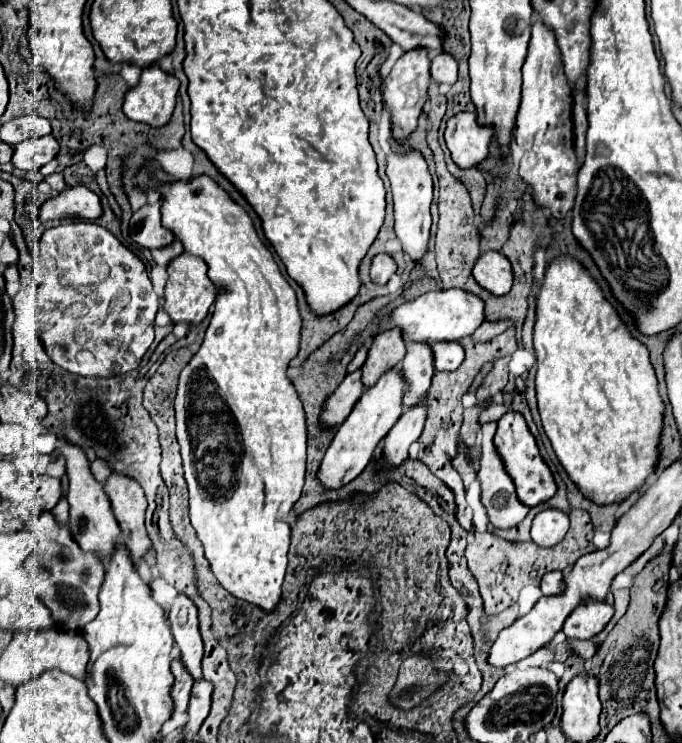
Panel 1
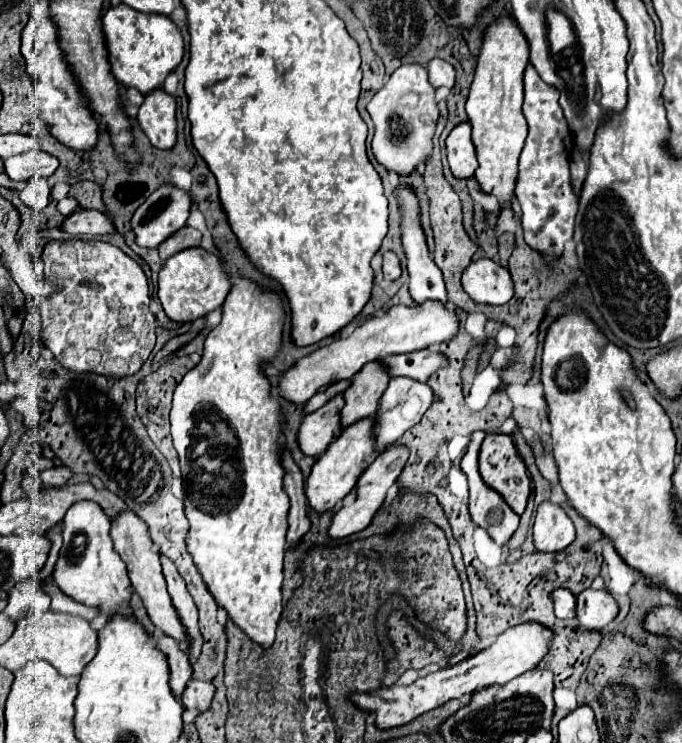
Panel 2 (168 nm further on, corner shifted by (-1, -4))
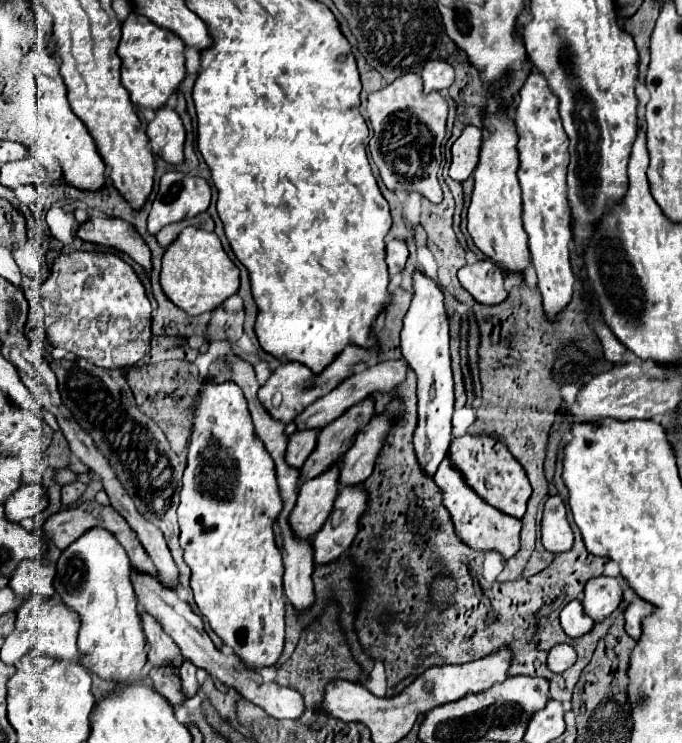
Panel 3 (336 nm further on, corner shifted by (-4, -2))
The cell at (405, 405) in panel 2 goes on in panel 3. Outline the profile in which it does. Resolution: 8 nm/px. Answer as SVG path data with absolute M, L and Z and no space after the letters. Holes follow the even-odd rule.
M388 415L374 417L358 435L354 445L344 453L342 467L340 467L340 483L346 485L360 485L374 467L376 455L382 447L382 441L392 429L392 421L388 421Z

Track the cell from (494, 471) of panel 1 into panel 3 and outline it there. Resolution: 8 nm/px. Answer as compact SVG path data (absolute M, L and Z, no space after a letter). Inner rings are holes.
M448 457L440 463L434 479L436 479L438 489L444 493L442 501L444 501L444 507L448 509L448 513L452 517L452 523L454 523L454 529L456 529L456 535L460 537L460 541L464 541L466 545L470 545L476 551L496 551L504 559L510 559L518 553L518 549L520 549L520 527L522 527L520 521L510 517L510 515L500 513L498 509L490 507L480 497L476 497L476 493L464 483L460 471L450 467Z

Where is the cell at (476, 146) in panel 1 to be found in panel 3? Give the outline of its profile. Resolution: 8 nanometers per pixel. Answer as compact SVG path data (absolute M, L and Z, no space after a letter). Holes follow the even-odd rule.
M468 125L462 135L452 145L452 165L450 177L454 181L466 181L478 165L478 153L482 145L482 131L474 125Z

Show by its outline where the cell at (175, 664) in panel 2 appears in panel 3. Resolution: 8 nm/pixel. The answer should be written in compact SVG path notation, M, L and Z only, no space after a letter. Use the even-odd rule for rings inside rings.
M140 611L140 619L142 619L144 635L150 643L148 661L156 667L160 667L160 665L180 667L182 655L180 655L180 649L176 647L176 643L172 641L172 637L168 637L168 633L164 633L164 629L160 629L160 623L150 613Z

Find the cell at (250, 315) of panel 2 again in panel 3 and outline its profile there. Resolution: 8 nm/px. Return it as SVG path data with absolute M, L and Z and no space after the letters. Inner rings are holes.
M232 383L208 385L196 399L194 425L190 435L190 453L184 469L178 523L184 561L192 569L190 587L200 613L208 619L212 631L230 647L246 669L262 669L278 663L284 649L284 597L282 597L282 555L274 543L272 523L282 501L276 487L272 457L254 435L250 411L242 391Z

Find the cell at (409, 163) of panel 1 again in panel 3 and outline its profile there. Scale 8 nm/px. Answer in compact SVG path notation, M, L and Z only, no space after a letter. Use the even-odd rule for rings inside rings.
M416 271L414 273L414 299L412 305L404 317L404 327L402 327L402 355L406 363L414 369L418 377L418 425L414 433L414 449L416 449L416 459L420 461L420 469L432 477L440 465L440 461L448 453L448 445L452 441L452 411L454 411L454 383L452 383L452 371L450 371L450 351L448 351L448 317L444 311L444 295L442 289L436 281L426 277L424 273Z

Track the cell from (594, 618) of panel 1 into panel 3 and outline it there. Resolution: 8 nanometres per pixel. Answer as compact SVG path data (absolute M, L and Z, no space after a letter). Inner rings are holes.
M594 577L584 587L584 611L594 619L606 619L622 601L622 587L614 577Z

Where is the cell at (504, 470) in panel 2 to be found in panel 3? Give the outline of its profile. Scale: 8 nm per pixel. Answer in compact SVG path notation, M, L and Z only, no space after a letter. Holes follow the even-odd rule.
M462 435L450 443L448 453L452 459L452 469L460 471L466 479L466 485L476 491L476 495L482 497L488 505L516 519L526 513L530 483L522 465L512 457L512 453L508 453L508 447L504 443L486 435Z

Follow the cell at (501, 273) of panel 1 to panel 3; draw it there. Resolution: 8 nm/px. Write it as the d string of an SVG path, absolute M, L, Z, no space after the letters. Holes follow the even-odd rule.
M490 259L464 265L458 271L458 281L482 305L498 305L508 295L504 291L504 275Z

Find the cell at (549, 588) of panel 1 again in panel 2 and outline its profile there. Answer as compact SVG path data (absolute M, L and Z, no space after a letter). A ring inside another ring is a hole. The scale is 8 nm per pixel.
M557 587L557 591L551 593L551 599L553 599L553 605L555 605L555 615L559 619L575 617L575 595L569 589Z

